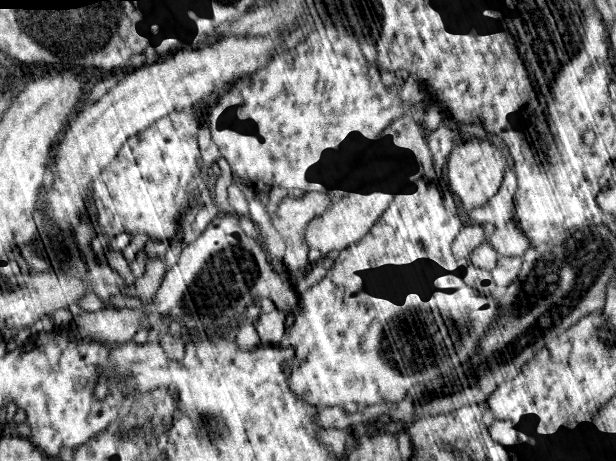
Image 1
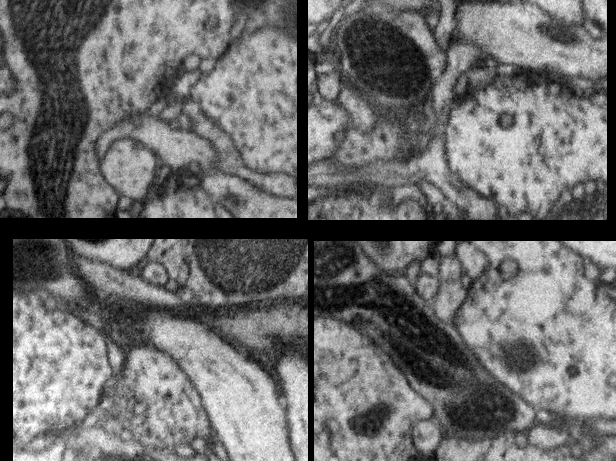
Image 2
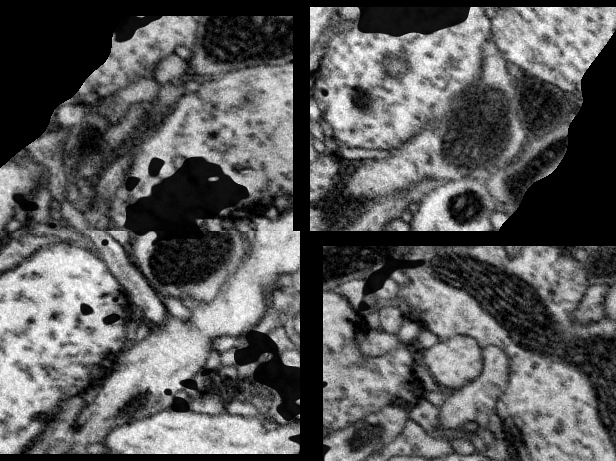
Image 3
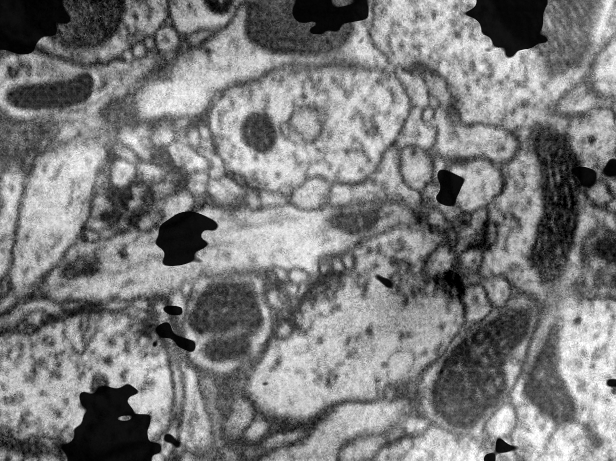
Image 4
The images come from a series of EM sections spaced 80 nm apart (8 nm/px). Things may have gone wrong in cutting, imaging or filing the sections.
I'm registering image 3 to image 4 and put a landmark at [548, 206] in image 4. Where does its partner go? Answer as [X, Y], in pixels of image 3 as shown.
[474, 286]

